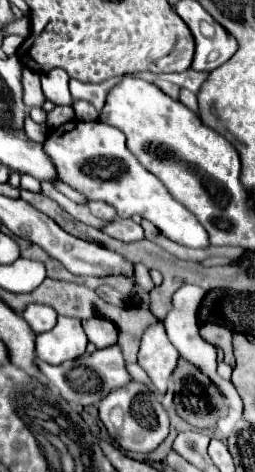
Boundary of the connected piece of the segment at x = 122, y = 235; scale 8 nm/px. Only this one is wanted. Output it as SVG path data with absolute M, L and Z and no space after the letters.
M114 219L110 223L106 223L102 227L102 231L114 239L120 239L124 243L130 243L130 241L140 241L144 237L144 231L142 227L132 221L132 219Z

